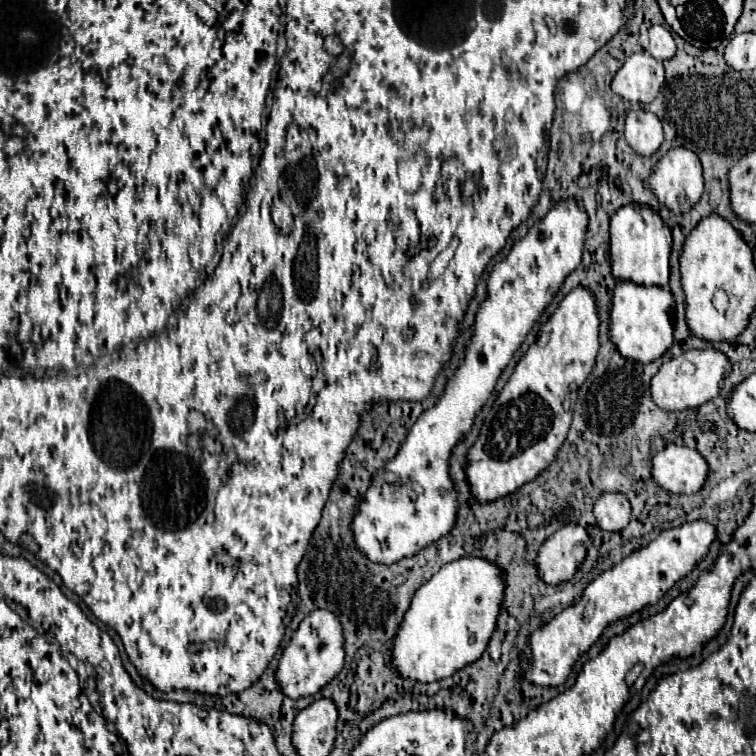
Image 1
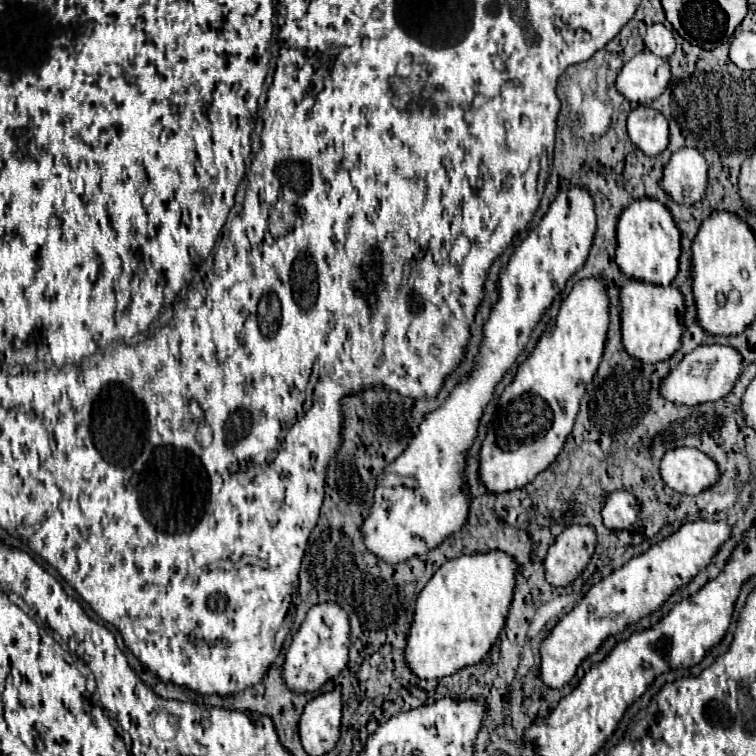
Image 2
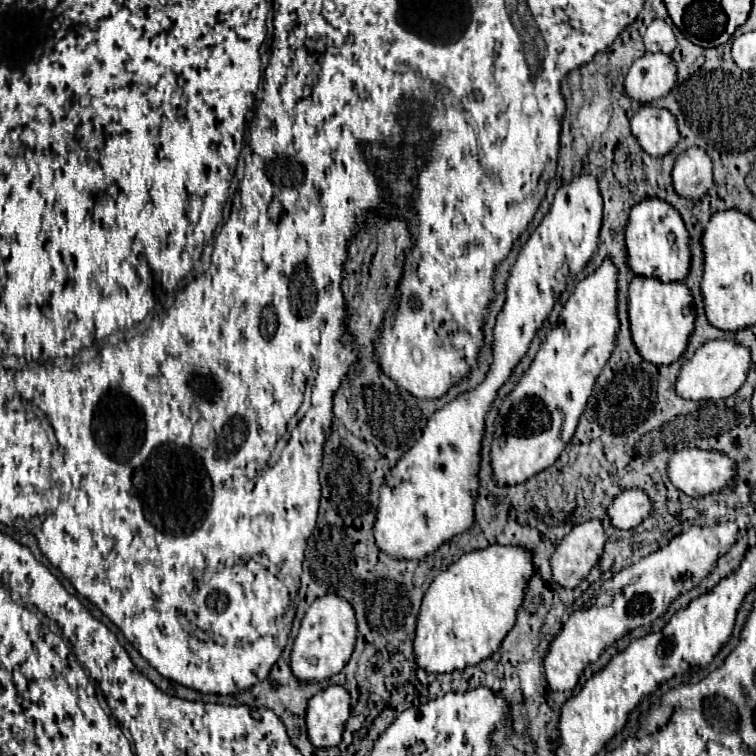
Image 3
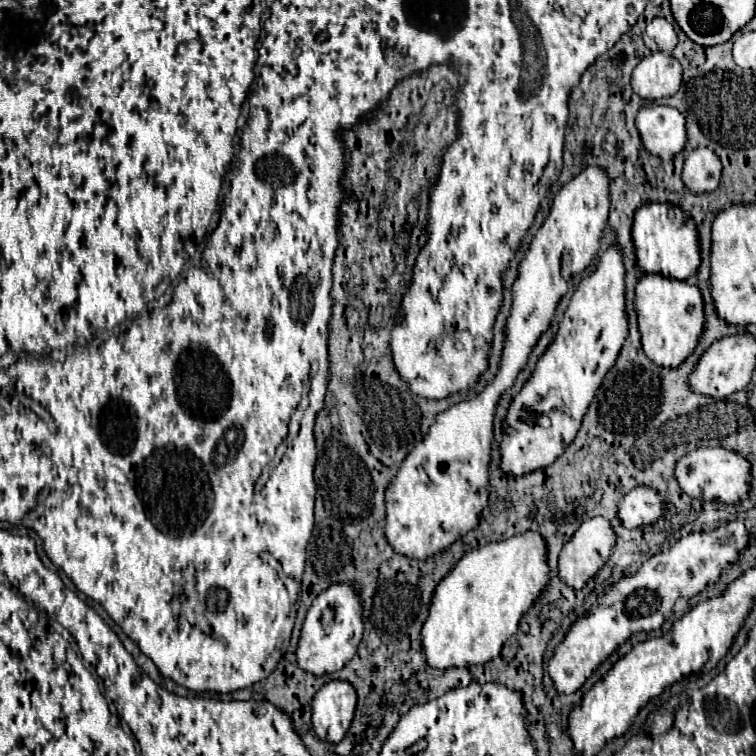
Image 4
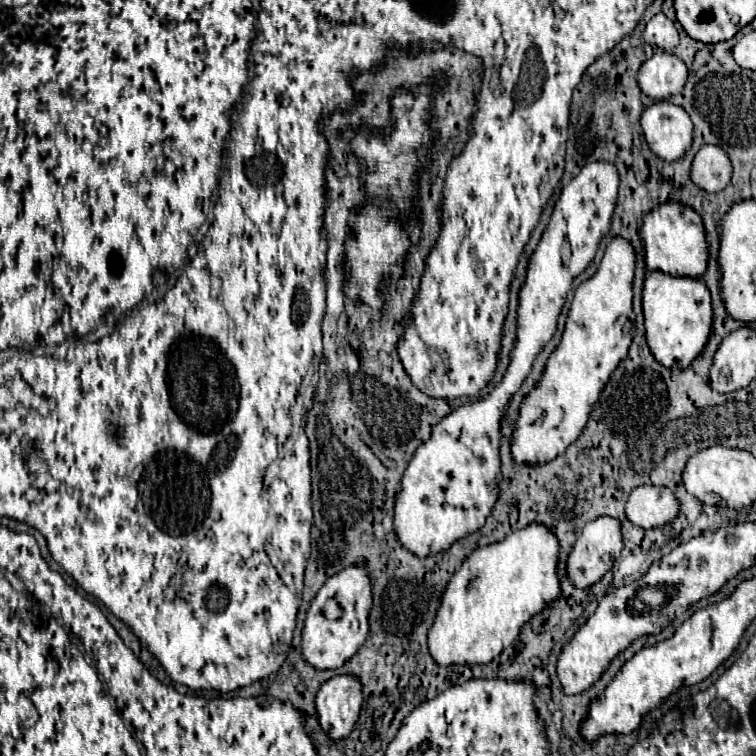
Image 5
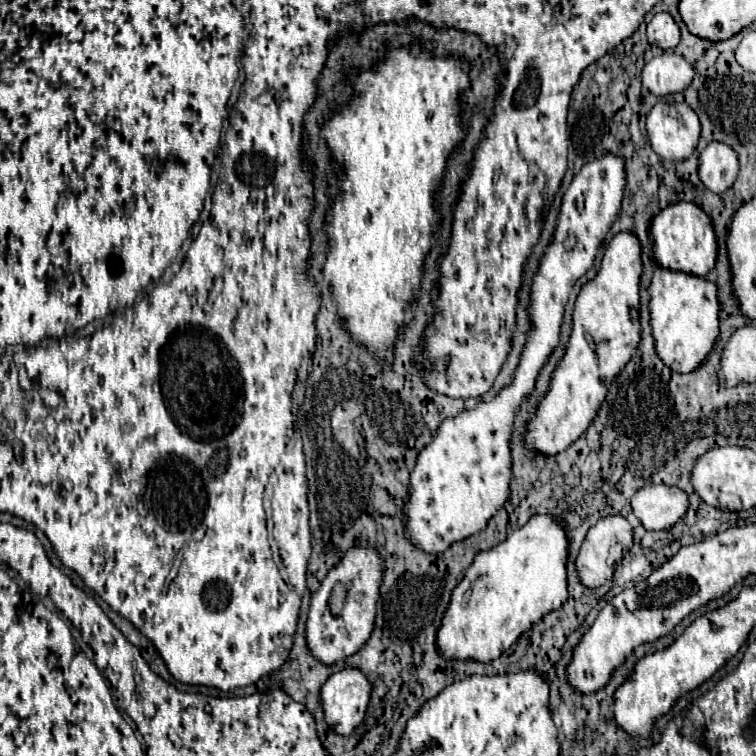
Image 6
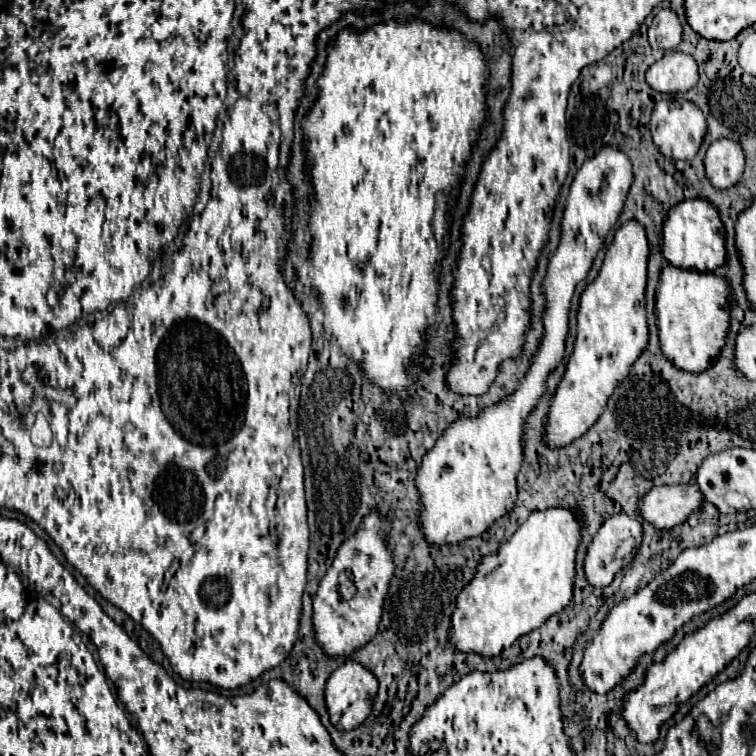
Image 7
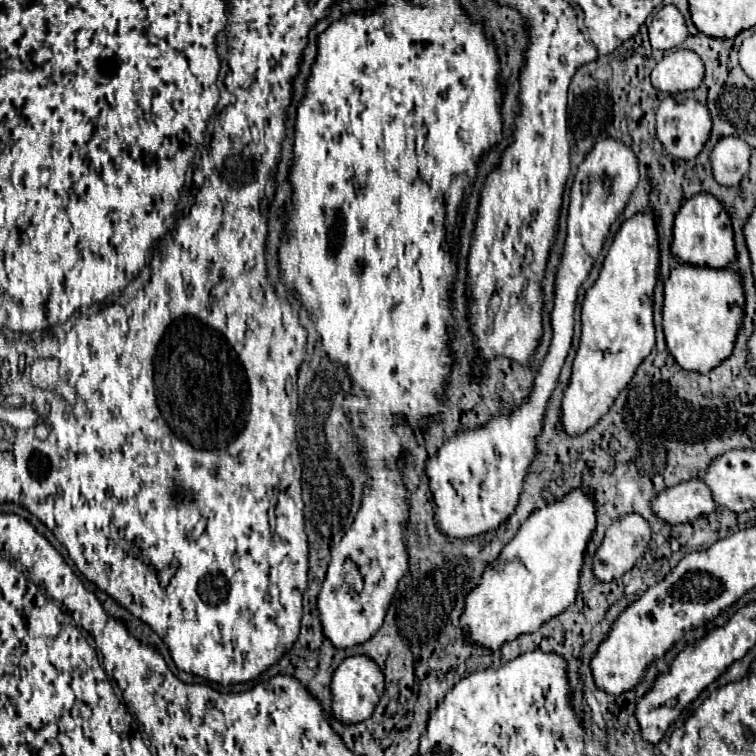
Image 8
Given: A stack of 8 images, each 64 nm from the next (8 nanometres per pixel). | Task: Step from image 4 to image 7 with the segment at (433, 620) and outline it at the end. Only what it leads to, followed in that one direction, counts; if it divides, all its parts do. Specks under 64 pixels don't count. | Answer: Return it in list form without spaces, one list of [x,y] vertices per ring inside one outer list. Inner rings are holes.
[[[550,508],[532,512],[514,536],[498,548],[498,554],[480,560],[476,576],[460,590],[448,642],[458,652],[496,658],[520,636],[536,630],[552,614],[562,612],[572,598],[578,542],[580,524],[570,510]]]

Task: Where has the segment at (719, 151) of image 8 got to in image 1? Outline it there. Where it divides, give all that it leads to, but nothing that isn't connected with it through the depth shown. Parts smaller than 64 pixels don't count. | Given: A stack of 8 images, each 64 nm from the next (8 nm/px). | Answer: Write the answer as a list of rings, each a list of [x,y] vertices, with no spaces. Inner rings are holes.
[[[672,148],[668,150],[652,168],[652,174],[648,178],[648,186],[654,192],[654,196],[658,198],[658,202],[662,202],[664,206],[670,208],[672,214],[684,214],[688,212],[702,196],[704,192],[704,178],[702,178],[702,166],[698,156],[692,150],[686,148]]]

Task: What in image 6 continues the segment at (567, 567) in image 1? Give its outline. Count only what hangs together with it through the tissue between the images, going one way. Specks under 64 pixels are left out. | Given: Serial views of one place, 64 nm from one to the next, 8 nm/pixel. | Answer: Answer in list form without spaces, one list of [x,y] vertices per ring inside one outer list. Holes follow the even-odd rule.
[[[606,516],[594,524],[576,556],[576,572],[580,584],[588,588],[602,586],[616,568],[616,558],[612,558],[614,546],[628,546],[632,542],[632,526],[624,516]]]

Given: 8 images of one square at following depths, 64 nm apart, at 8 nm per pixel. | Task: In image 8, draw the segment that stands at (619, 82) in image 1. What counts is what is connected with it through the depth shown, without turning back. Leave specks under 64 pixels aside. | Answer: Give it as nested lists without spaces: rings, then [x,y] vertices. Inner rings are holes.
[[[668,50],[650,74],[652,86],[660,92],[686,92],[700,86],[704,76],[702,60],[690,50]]]

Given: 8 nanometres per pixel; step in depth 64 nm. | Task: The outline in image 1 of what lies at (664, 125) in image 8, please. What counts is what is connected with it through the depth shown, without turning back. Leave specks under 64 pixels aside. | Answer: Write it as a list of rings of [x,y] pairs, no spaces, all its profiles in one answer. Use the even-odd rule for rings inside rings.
[[[630,110],[626,116],[626,130],[624,130],[628,146],[642,154],[654,154],[662,144],[662,124],[652,112],[644,110]]]

